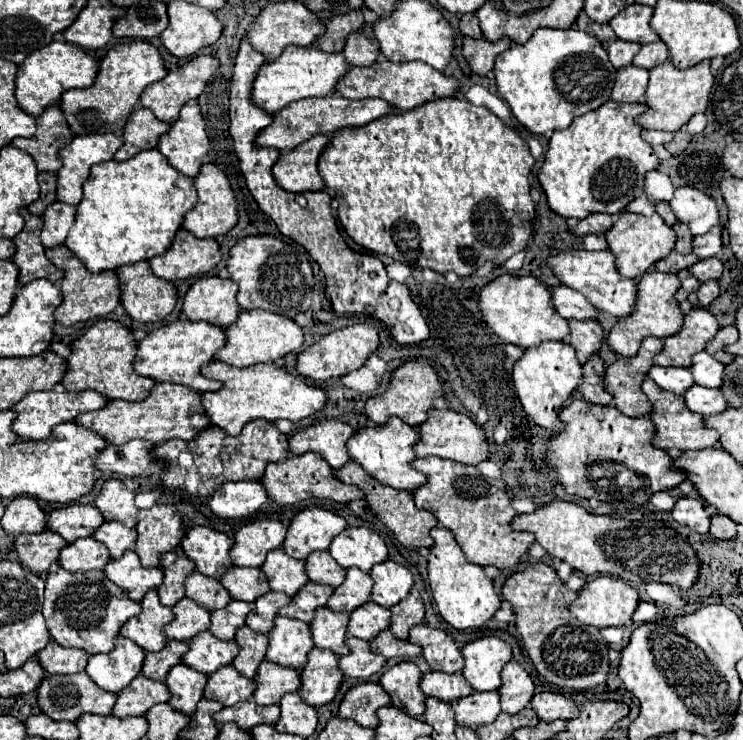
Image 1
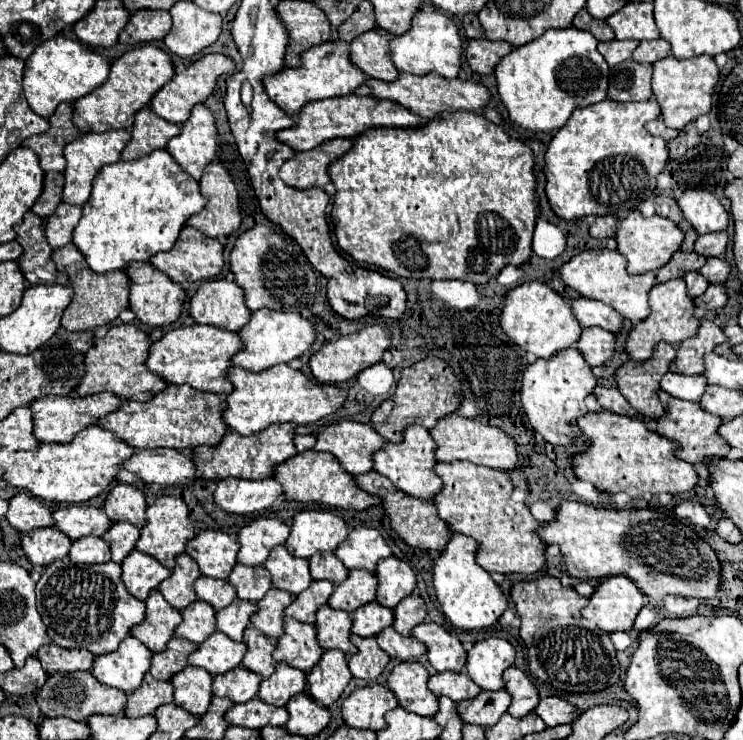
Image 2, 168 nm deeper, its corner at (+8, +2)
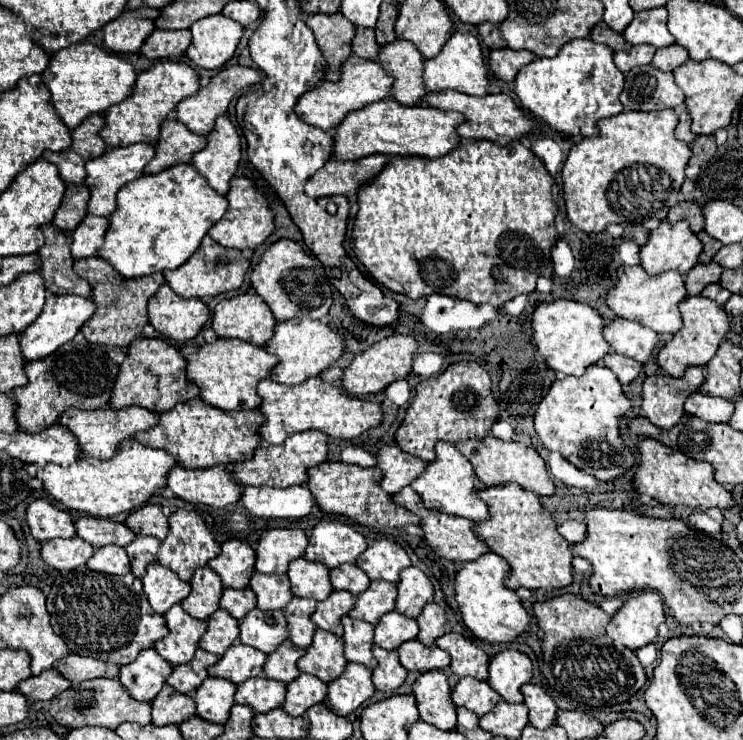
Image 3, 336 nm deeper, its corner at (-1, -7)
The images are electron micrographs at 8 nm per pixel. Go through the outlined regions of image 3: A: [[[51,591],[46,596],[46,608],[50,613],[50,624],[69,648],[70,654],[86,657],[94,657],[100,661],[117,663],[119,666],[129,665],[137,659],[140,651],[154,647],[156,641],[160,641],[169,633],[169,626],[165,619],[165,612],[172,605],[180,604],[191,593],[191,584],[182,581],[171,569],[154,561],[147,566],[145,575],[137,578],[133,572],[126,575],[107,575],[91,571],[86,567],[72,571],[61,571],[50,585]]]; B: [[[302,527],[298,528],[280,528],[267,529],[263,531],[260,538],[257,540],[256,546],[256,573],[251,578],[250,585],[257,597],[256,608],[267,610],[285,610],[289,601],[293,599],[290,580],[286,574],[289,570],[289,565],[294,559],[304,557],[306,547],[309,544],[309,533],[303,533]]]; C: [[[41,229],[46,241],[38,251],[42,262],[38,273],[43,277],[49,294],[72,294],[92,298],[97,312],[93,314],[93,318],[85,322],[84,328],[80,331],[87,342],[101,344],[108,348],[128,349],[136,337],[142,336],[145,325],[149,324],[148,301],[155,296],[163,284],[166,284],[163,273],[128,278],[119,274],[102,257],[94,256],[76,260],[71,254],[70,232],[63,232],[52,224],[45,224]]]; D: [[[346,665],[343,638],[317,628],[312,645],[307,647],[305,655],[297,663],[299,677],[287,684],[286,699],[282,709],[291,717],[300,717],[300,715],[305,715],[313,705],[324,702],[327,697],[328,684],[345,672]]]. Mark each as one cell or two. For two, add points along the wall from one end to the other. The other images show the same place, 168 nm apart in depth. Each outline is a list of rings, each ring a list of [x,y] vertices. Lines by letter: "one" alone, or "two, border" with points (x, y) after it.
A: two, border (142, 578), (142, 589), (149, 605), (163, 616)
B: two, border (256, 572), (271, 573), (285, 574)
C: two, border (75, 259), (72, 269), (90, 285), (92, 297)
D: two, border (300, 672), (309, 672), (327, 684)

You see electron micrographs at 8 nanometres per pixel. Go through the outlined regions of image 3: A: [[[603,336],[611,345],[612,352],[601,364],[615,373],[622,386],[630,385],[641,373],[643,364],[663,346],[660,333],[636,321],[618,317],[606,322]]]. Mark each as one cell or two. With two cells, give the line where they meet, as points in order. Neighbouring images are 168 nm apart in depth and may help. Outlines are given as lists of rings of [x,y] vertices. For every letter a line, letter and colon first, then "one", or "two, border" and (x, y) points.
A: two, border (612, 352), (624, 354), (642, 364)

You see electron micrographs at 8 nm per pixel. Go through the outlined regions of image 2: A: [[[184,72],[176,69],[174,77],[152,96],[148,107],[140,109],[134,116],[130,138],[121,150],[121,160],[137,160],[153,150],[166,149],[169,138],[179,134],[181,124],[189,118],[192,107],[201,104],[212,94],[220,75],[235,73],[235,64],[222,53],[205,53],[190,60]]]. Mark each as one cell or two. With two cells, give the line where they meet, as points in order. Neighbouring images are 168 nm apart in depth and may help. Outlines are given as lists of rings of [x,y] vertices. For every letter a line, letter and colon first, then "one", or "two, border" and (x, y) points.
A: two, border (148, 107), (167, 121), (180, 125)

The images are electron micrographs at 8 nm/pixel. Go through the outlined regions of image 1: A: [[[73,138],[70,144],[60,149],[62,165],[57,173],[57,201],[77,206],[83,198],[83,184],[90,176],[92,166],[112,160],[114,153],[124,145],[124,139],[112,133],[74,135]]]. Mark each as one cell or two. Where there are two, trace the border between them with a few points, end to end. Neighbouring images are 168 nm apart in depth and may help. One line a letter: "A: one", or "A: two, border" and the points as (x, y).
A: one

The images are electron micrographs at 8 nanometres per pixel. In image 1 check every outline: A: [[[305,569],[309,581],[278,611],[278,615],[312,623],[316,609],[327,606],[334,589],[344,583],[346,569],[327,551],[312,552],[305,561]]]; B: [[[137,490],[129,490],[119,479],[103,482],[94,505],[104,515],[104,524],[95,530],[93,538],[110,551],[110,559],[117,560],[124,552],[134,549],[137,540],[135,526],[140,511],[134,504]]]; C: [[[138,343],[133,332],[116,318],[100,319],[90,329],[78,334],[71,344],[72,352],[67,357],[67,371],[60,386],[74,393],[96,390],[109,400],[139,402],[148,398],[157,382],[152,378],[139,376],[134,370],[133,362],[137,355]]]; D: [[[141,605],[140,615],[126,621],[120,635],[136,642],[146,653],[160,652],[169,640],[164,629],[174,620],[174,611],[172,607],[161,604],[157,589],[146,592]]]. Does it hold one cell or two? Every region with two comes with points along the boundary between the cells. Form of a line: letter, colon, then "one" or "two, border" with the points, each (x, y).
A: two, border (309, 581), (331, 585), (335, 588)
B: two, border (105, 521), (118, 520), (127, 527), (134, 528)
C: one
D: one

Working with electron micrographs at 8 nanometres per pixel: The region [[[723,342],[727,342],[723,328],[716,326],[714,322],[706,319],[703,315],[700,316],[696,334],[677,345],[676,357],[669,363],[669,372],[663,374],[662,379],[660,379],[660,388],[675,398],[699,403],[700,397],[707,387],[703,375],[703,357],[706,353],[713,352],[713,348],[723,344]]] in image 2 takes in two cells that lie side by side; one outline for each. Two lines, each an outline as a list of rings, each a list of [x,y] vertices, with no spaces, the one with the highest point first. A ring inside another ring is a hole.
[[[703,315],[699,318],[696,334],[677,345],[676,357],[669,363],[669,372],[684,375],[703,375],[703,357],[713,352],[716,345],[727,342],[723,328]]]
[[[674,372],[663,374],[659,385],[670,396],[696,403],[699,403],[700,397],[707,387],[704,375],[684,375]]]

